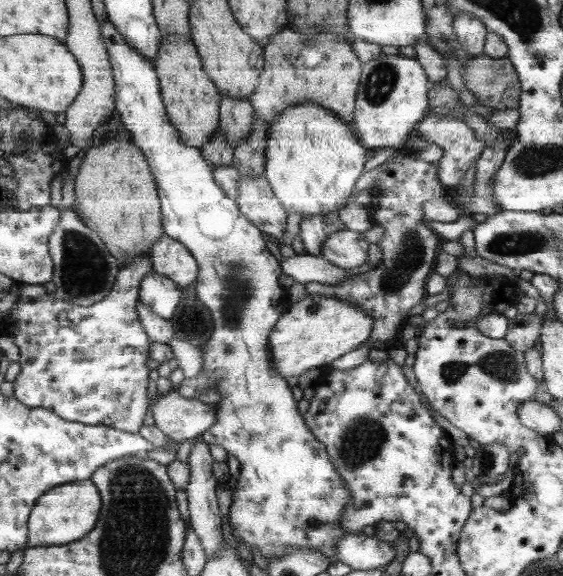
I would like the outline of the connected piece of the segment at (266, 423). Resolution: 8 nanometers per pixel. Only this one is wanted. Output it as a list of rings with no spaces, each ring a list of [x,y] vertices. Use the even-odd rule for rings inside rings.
[[[106,17],[105,22],[100,23],[103,29],[103,36],[105,37],[105,44],[111,55],[113,72],[116,78],[116,103],[120,119],[125,129],[129,131],[131,140],[145,153],[150,167],[153,169],[153,174],[157,181],[158,193],[161,198],[165,233],[169,237],[176,239],[176,241],[180,241],[193,253],[193,256],[198,261],[200,274],[195,283],[197,294],[199,300],[210,308],[213,315],[215,327],[214,334],[210,342],[208,342],[206,346],[200,347],[200,349],[202,349],[205,354],[203,370],[219,379],[217,385],[215,385],[215,389],[221,394],[222,400],[216,404],[218,410],[217,424],[204,433],[203,439],[209,444],[218,444],[225,447],[229,453],[238,457],[242,466],[242,471],[240,471],[240,475],[237,477],[238,487],[236,487],[236,492],[232,495],[233,501],[229,507],[228,520],[231,533],[237,540],[243,541],[245,545],[249,546],[250,552],[251,549],[256,551],[257,548],[260,555],[265,557],[266,560],[273,559],[273,557],[277,557],[277,555],[283,555],[289,547],[299,547],[299,549],[303,549],[304,551],[315,549],[316,551],[325,553],[328,557],[334,558],[335,555],[337,555],[338,544],[343,540],[345,533],[347,533],[342,518],[347,512],[347,509],[349,509],[350,504],[353,503],[353,492],[346,487],[346,483],[344,483],[344,479],[342,479],[342,474],[333,464],[329,449],[318,439],[318,437],[316,437],[316,435],[314,435],[304,415],[300,413],[298,401],[296,401],[296,397],[294,397],[294,393],[292,393],[292,388],[290,389],[288,381],[284,379],[279,374],[279,371],[273,366],[272,354],[270,354],[270,335],[272,335],[274,326],[278,323],[278,320],[290,307],[290,303],[287,302],[287,291],[285,287],[281,285],[281,278],[284,274],[281,261],[278,261],[278,259],[270,253],[270,249],[268,249],[268,245],[266,245],[266,241],[268,240],[267,236],[254,225],[253,221],[250,221],[249,218],[246,218],[245,215],[242,214],[237,201],[230,198],[229,194],[222,189],[222,186],[218,185],[217,178],[214,177],[214,166],[209,161],[206,161],[202,150],[181,142],[180,132],[173,126],[173,122],[169,118],[161,92],[160,76],[155,68],[155,64],[149,59],[146,59],[141,53],[138,53],[133,47],[130,47],[130,45],[125,42],[125,37],[115,28],[115,25],[108,17]]]

